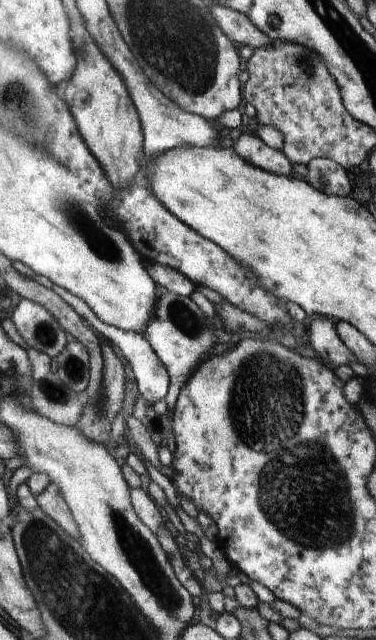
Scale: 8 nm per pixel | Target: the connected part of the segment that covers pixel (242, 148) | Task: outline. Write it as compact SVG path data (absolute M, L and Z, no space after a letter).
M241 134L232 146L234 152L251 165L277 175L295 176L291 162L279 150L272 150L255 134Z

